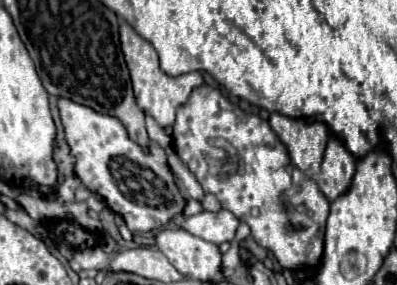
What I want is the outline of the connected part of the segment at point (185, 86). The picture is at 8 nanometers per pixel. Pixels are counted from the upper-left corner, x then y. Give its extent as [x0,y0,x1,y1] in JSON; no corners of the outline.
[119,20,203,126]

